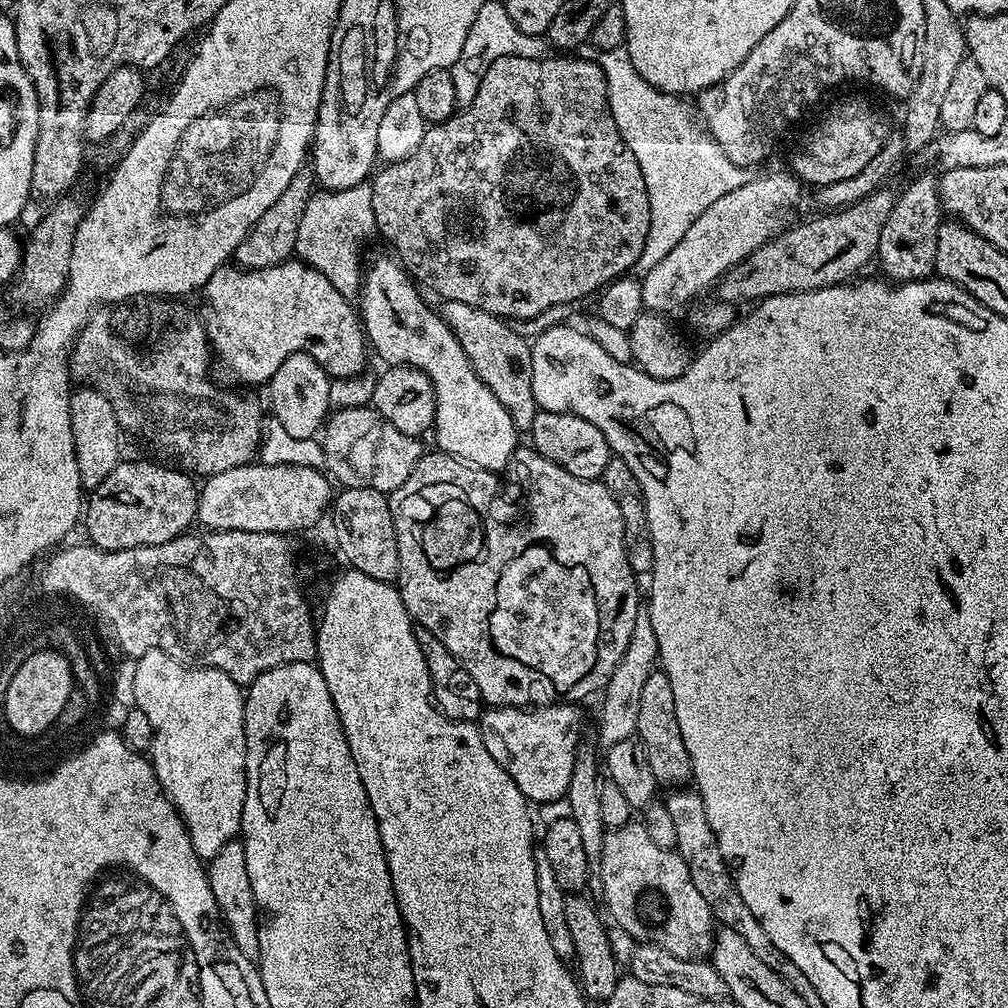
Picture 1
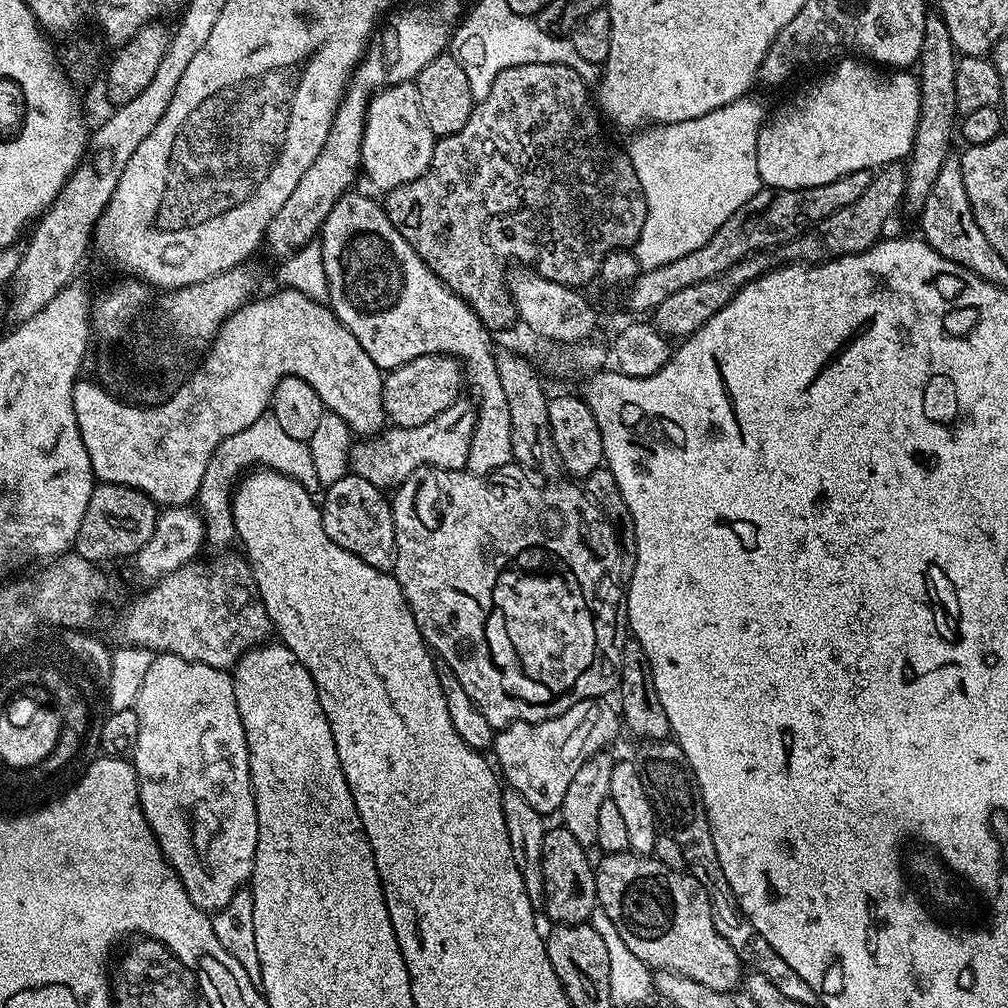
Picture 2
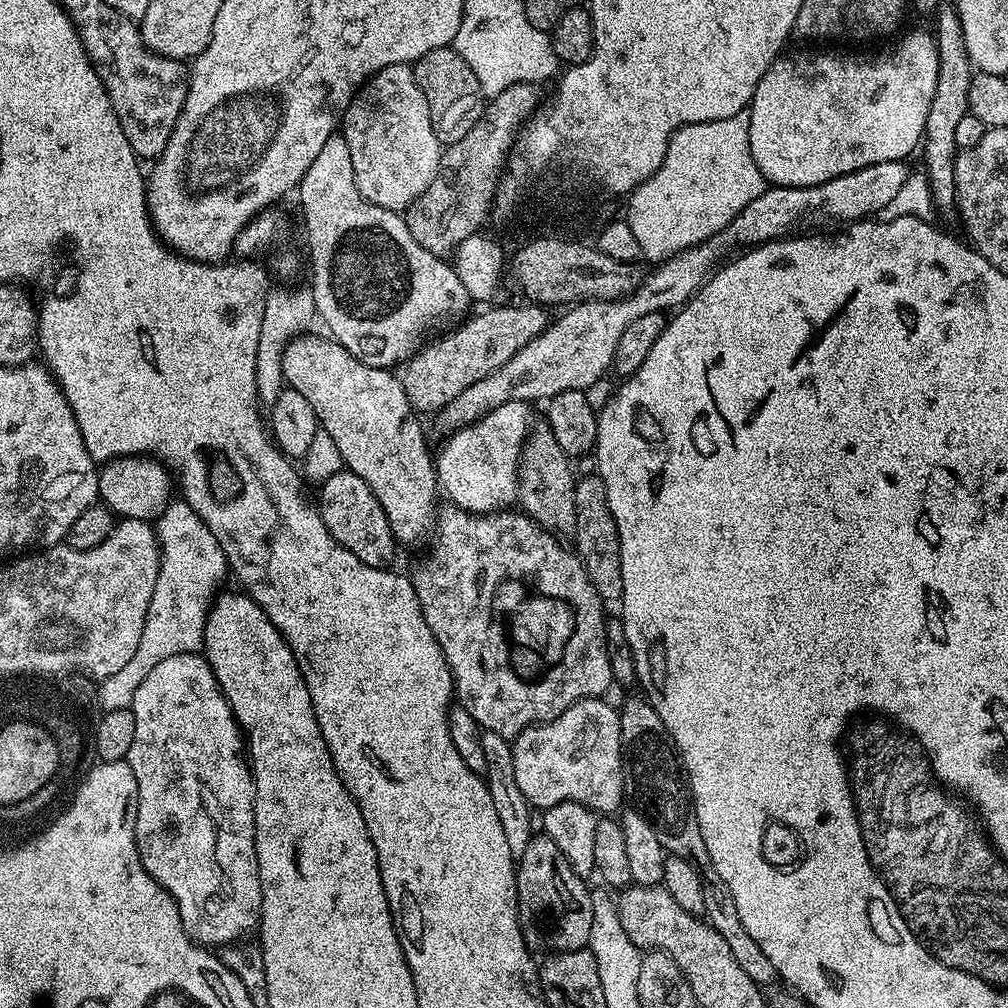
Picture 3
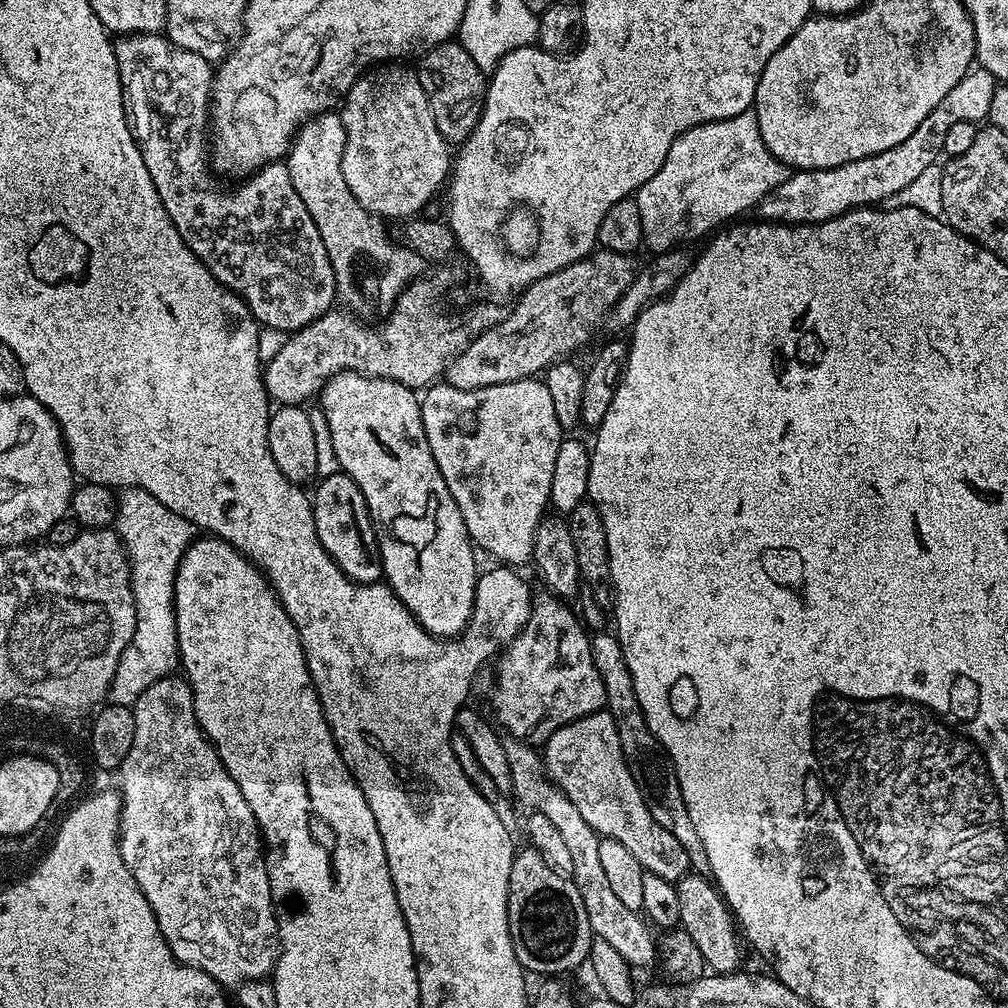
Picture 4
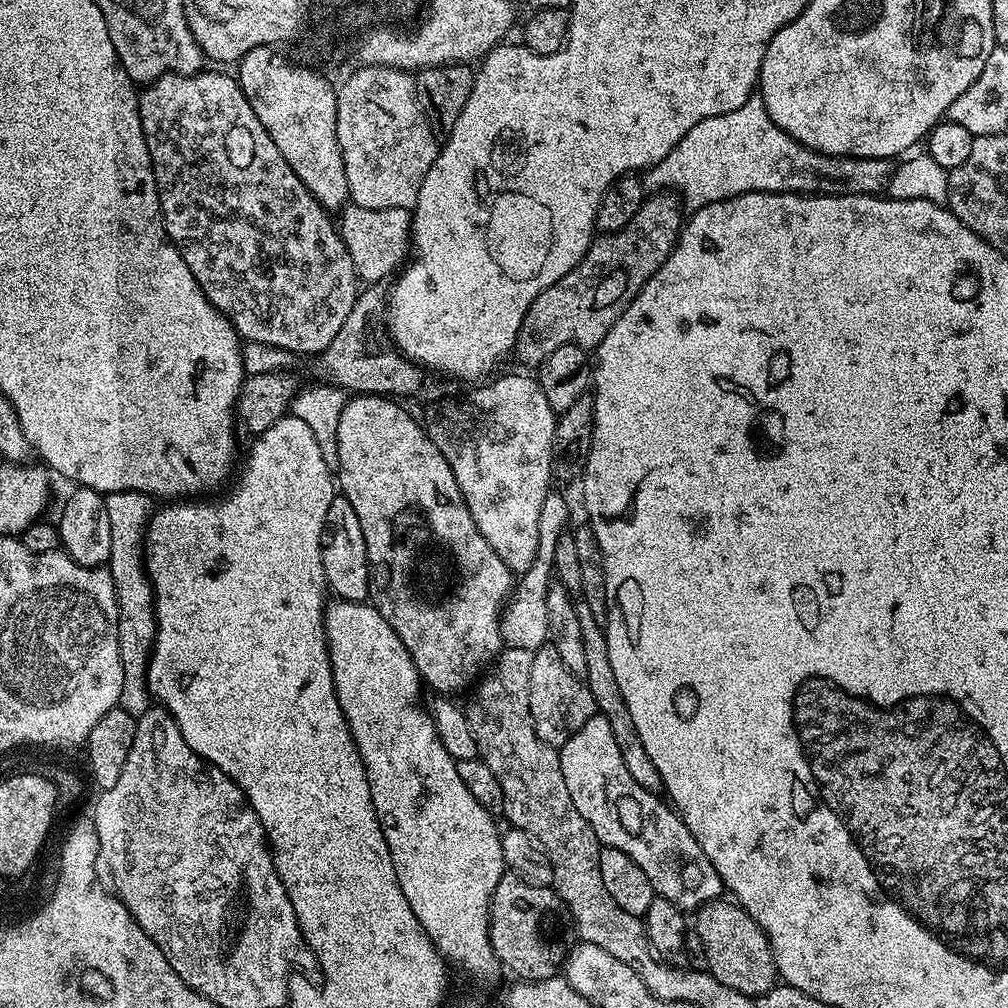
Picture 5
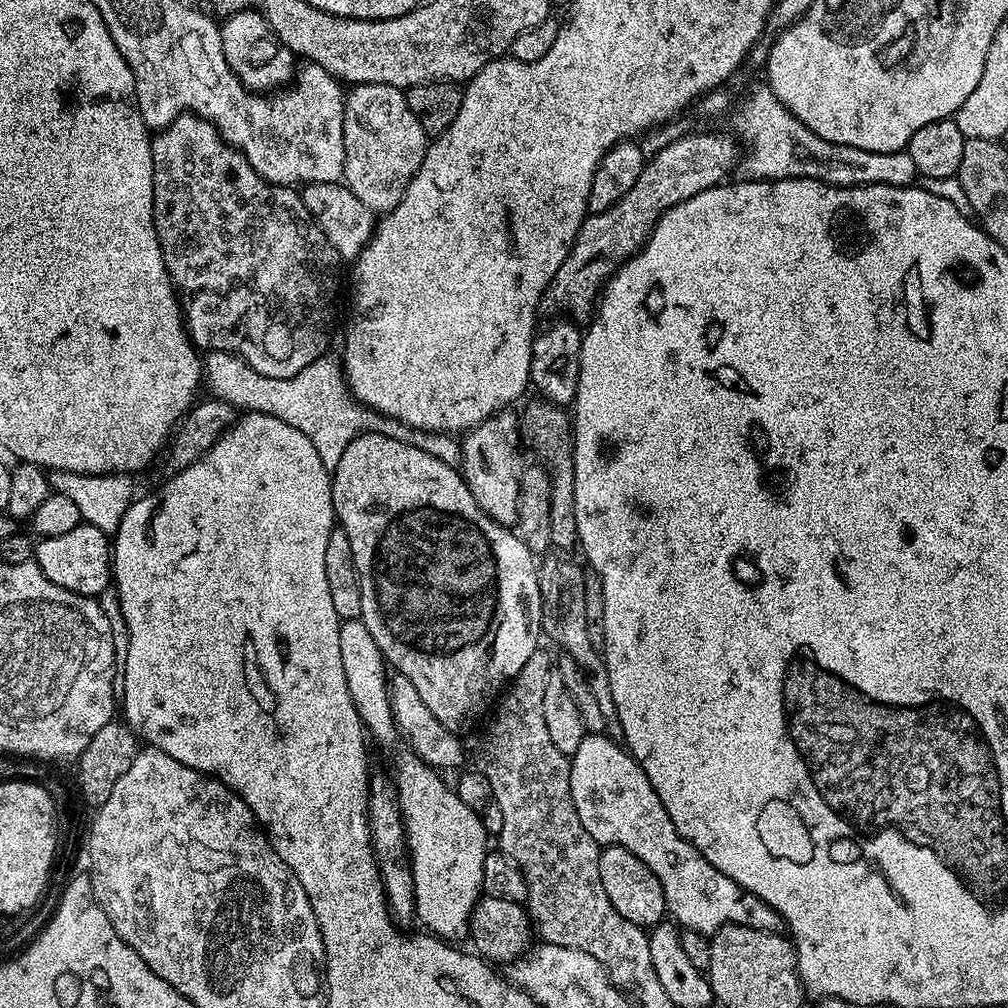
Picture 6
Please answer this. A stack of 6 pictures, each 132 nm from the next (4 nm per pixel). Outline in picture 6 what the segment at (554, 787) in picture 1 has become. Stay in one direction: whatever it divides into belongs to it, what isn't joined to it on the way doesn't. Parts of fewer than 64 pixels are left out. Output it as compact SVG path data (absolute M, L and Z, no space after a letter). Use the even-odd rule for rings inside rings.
M586 734L582 738L578 750L574 750L570 757L570 794L574 810L578 810L578 818L582 818L582 826L586 826L586 834L590 834L590 838L594 838L601 846L622 846L642 858L642 862L654 870L658 882L662 882L667 915L681 929L689 928L711 938L719 928L724 928L727 924L750 926L763 932L780 932L785 927L784 919L770 905L762 902L762 898L750 894L726 878L726 874L710 866L703 854L690 842L686 842L682 834L678 834L674 822L670 822L670 814L666 814L666 806L662 806L662 798L654 794L654 786L650 786L650 778L646 778L640 763L613 737L607 734Z

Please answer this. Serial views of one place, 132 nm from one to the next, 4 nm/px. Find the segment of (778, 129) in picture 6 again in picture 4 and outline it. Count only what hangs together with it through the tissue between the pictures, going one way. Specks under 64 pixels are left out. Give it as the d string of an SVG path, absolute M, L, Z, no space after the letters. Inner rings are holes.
M749 110L734 118L694 126L672 143L670 154L666 154L666 162L662 162L658 174L654 174L654 178L650 178L650 182L643 184L634 194L638 215L642 218L644 244L652 247L653 253L663 254L677 246L684 246L687 240L703 241L721 226L743 217L740 215L747 208L755 209L760 200L786 182L789 175L788 165L766 150L756 125L755 111Z

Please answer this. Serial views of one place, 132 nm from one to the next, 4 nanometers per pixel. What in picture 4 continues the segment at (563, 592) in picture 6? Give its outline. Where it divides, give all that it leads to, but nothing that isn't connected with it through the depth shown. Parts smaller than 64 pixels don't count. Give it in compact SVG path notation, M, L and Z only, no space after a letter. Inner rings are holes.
M611 631L595 633L591 637L594 666L598 666L602 686L606 690L606 710L614 718L618 726L618 738L622 746L622 754L632 777L640 785L646 806L654 818L661 824L688 852L691 871L696 874L708 872L706 850L702 850L702 842L698 838L698 830L694 830L694 822L690 822L690 814L686 810L686 802L682 798L682 786L678 782L676 767L672 759L660 745L660 740L648 729L644 720L642 706L638 706L638 694L634 694L634 682L630 678L630 670L626 666L626 658L622 654L622 646Z

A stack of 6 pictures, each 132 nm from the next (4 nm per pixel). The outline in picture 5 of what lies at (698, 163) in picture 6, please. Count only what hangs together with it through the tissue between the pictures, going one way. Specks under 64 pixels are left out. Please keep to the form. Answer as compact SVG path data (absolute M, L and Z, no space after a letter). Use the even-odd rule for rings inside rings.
M657 192L645 199L638 214L620 232L597 235L578 266L534 298L520 327L514 356L524 364L539 366L558 346L573 344L585 350L596 349L644 283L670 258L672 247L680 237L680 212L682 204L675 195Z

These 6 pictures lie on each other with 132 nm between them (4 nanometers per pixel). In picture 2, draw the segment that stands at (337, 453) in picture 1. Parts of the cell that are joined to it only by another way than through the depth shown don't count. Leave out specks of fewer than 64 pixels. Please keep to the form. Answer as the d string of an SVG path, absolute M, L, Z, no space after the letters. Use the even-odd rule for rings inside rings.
M467 399L456 400L446 410L442 410L442 414L430 418L430 422L422 422L422 426L392 426L375 438L357 439L348 450L348 467L351 475L366 478L366 482L378 489L392 490L410 474L425 466L449 468L455 472L467 469L478 415L477 405L471 399Z

